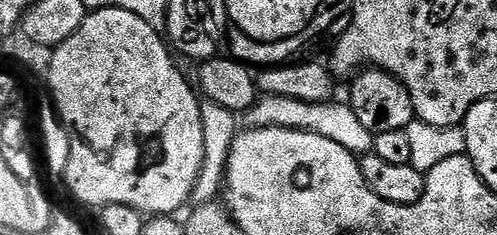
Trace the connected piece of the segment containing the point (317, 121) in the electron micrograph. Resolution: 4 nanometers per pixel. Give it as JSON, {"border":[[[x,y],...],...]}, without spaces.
{"border":[[[264,95],[242,114],[242,121],[250,129],[282,127],[294,131],[310,131],[314,135],[322,135],[322,139],[330,139],[338,143],[338,147],[346,147],[346,151],[357,155],[372,152],[374,135],[366,131],[366,126],[359,121],[358,115],[354,115],[351,105],[343,100],[340,101],[333,99],[326,103],[302,103],[302,99]]]}

